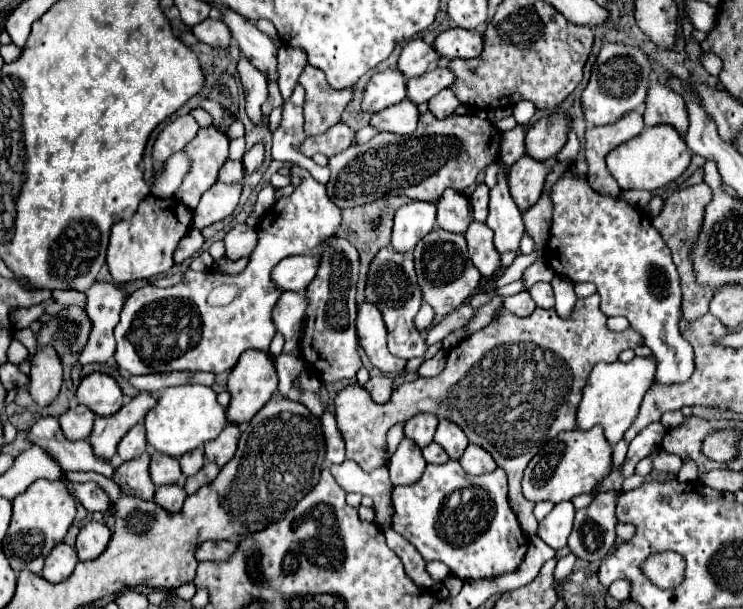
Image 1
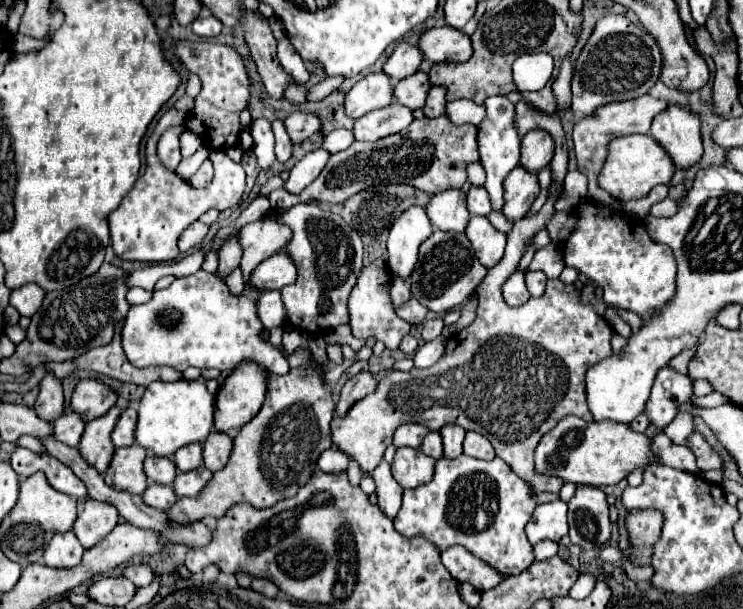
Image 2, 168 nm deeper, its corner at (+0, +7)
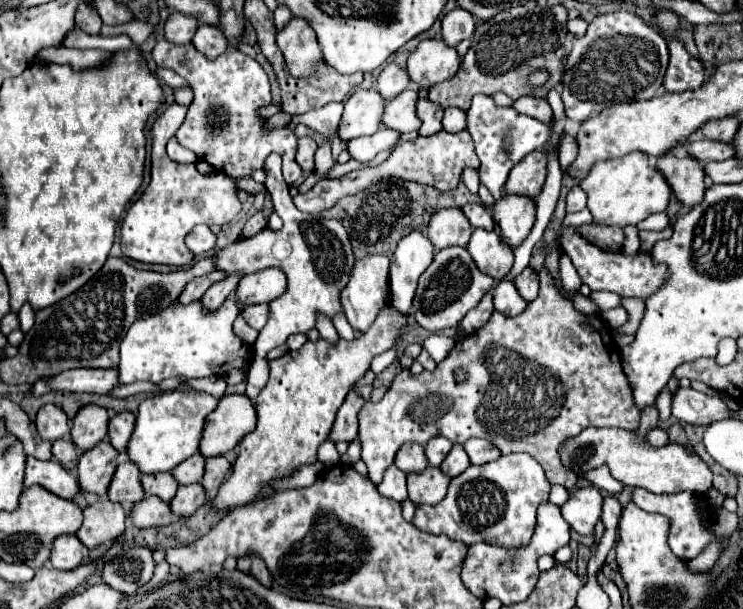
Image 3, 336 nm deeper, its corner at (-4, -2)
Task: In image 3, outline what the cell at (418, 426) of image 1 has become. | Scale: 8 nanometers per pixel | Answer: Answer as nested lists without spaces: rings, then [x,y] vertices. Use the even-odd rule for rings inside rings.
[[[406,443],[398,455],[396,455],[396,461],[394,465],[404,471],[406,475],[410,473],[422,473],[426,467],[428,467],[428,461],[426,461],[426,455],[424,455],[424,447],[422,445],[412,445],[412,443]]]

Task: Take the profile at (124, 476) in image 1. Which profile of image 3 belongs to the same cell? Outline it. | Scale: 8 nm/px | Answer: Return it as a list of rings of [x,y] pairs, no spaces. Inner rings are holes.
[[[120,459],[114,479],[108,489],[108,497],[126,507],[138,503],[144,497],[144,489],[140,485],[140,471],[128,459]]]

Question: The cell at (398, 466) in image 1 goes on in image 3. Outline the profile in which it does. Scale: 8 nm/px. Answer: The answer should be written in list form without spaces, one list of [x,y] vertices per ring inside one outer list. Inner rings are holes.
[[[428,467],[424,473],[408,477],[408,493],[414,505],[438,505],[446,497],[450,477],[438,467]]]

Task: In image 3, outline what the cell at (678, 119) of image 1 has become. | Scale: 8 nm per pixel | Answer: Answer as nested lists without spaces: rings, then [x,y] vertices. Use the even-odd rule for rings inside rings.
[[[672,153],[658,157],[656,169],[668,181],[672,195],[684,207],[696,207],[704,199],[704,169],[690,157],[676,159]]]

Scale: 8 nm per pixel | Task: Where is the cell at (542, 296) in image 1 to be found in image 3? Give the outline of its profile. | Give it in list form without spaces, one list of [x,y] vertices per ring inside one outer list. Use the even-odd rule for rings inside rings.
[[[526,267],[520,275],[516,275],[514,285],[520,293],[520,297],[524,297],[524,301],[532,301],[538,297],[538,273],[532,267]]]

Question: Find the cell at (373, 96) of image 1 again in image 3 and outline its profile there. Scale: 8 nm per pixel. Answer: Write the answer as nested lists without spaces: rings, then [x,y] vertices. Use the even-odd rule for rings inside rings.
[[[356,89],[344,103],[338,137],[348,143],[362,135],[374,135],[380,129],[384,107],[384,99],[374,89]]]

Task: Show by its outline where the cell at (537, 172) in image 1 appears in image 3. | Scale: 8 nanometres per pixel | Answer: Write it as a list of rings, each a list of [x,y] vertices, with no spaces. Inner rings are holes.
[[[504,195],[500,201],[496,201],[492,217],[496,227],[500,227],[500,237],[504,239],[504,243],[516,249],[528,237],[536,221],[536,203],[528,197]]]

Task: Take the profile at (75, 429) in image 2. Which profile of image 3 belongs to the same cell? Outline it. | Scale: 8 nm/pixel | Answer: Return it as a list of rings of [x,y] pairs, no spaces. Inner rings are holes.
[[[58,439],[56,443],[52,443],[52,455],[68,471],[72,471],[78,465],[78,449],[74,447],[72,441]]]

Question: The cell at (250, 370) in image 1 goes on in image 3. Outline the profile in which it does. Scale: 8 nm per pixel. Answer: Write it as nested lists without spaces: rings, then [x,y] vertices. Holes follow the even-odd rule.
[[[226,395],[206,417],[198,451],[204,457],[224,455],[232,451],[254,425],[256,409],[252,401],[246,395]]]

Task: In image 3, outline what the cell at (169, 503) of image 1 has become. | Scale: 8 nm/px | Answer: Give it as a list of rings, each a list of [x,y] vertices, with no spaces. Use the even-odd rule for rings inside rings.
[[[150,495],[150,497],[144,497],[142,501],[138,501],[132,507],[130,519],[140,529],[160,527],[160,525],[172,523],[172,511],[170,511],[170,505],[168,503],[164,503],[158,497],[152,497]]]

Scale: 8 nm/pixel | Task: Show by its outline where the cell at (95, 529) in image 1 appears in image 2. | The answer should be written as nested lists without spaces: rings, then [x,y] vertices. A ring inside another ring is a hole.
[[[88,498],[78,512],[78,520],[74,522],[74,534],[80,544],[88,550],[96,546],[104,536],[108,536],[118,524],[118,510],[110,504],[100,504]]]

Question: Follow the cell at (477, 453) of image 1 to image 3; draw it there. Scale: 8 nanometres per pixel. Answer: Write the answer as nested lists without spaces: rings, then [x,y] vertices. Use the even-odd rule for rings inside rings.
[[[468,439],[464,443],[464,449],[472,465],[484,465],[500,457],[500,451],[488,439]]]

